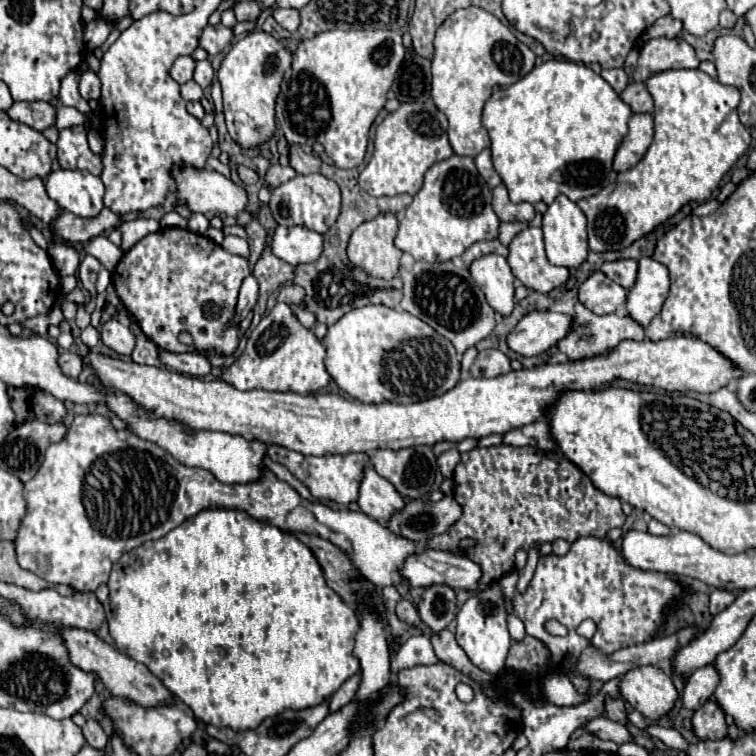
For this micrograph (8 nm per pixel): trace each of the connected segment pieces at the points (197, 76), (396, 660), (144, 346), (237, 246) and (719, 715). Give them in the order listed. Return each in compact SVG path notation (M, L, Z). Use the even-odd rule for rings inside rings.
M202 60L202 62L196 62L196 70L194 70L194 80L206 88L212 84L212 78L214 78L214 70L212 70L212 64L208 60Z
M410 636L406 644L402 644L400 652L392 658L392 674L396 674L402 668L412 668L420 664L436 664L440 658L436 658L436 652L432 650L432 642L428 636Z
M134 330L134 336L136 336L136 348L130 358L142 366L162 366L158 356L160 354L158 346L150 338L146 338L140 330Z
M228 235L225 236L221 246L232 254L240 255L244 258L249 258L249 245L245 239L234 235Z
M708 700L700 710L692 716L692 730L700 740L720 740L726 736L726 720L722 708Z

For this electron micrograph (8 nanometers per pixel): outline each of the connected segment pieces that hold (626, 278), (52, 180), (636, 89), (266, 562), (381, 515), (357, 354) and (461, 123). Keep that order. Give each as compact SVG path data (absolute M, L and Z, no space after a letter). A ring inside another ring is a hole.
M616 260L616 262L604 262L602 264L602 272L612 282L620 284L626 290L630 290L634 286L636 270L638 270L638 262L636 260Z
M56 170L46 178L48 196L78 218L96 218L104 208L104 184L86 170Z
M632 82L626 86L626 90L620 94L620 98L632 108L632 112L636 114L652 114L654 110L654 102L650 92L646 90L644 82Z
M202 510L198 516L182 522L178 528L162 536L160 540L144 542L142 546L126 552L112 568L110 580L110 598L104 606L106 620L110 626L110 636L120 652L128 654L136 662L148 666L148 670L160 678L160 682L186 706L192 708L194 716L202 724L212 724L216 728L232 728L232 730L254 730L266 718L274 718L284 710L304 710L310 706L318 706L328 700L348 678L352 678L360 664L352 656L354 638L358 632L358 616L352 606L348 606L334 590L330 590L324 582L324 574L320 564L316 562L310 548L306 548L296 536L276 528L262 524L250 518L240 510Z
M368 464L364 468L364 478L360 482L358 506L364 514L378 522L386 522L394 512L402 510L404 500L396 492L396 488L378 476L378 472Z
M384 304L350 310L328 326L322 344L326 348L324 364L330 378L340 390L366 404L380 404L384 400L412 404L428 400L448 392L460 380L460 360L452 342L420 318Z
M460 8L442 22L434 38L432 100L448 118L450 144L458 156L474 158L490 146L488 132L480 120L484 102L490 98L494 86L518 82L534 68L534 62L534 52L484 8Z

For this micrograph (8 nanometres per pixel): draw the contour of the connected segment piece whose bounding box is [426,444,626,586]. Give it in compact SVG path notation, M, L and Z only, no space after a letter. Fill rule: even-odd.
M500 444L500 446L474 448L470 452L464 452L454 470L454 498L462 506L460 520L456 520L444 534L430 538L426 542L426 548L444 550L470 558L482 568L480 584L484 586L498 582L502 576L514 570L514 560L518 550L530 550L532 546L540 546L544 542L554 542L560 538L570 544L582 536L594 536L606 540L608 530L622 526L626 520L620 508L620 500L606 496L604 492L594 488L590 478L576 464L566 460L562 452L544 452L534 446L516 448L516 446ZM464 538L472 538L476 542L476 550L472 550L472 554L464 554L464 550L460 550L460 542Z

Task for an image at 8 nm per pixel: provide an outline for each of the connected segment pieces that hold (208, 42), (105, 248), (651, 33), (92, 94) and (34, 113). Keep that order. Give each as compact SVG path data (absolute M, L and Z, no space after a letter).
M218 24L218 26L206 26L204 30L202 30L202 36L200 36L200 46L208 52L208 54L220 54L220 52L224 52L228 46L230 46L230 42L232 42L232 30L230 28L226 28L226 26L222 26L222 24Z
M96 236L96 238L92 238L90 242L88 242L88 246L86 246L86 252L90 254L90 256L94 256L96 260L100 260L100 264L106 268L106 270L114 270L116 268L116 262L120 262L120 258L124 256L124 252L116 246L116 244L112 244L106 236Z
M668 14L668 16L660 18L660 20L656 20L656 22L648 28L648 38L658 38L658 36L674 38L680 30L682 30L682 24Z
M88 70L80 76L80 96L84 100L96 100L100 98L100 78L96 72Z
M14 102L6 114L20 124L44 130L54 124L54 106L48 102Z

